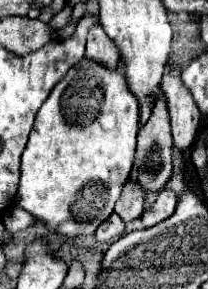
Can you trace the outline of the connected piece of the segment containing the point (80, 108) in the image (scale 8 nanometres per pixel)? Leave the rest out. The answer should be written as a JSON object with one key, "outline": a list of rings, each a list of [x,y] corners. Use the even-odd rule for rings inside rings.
{"outline":[[[80,61],[52,89],[50,97],[44,101],[36,115],[36,123],[20,163],[18,207],[26,209],[36,217],[36,221],[64,237],[92,235],[98,225],[112,215],[122,185],[130,177],[138,129],[138,103],[134,97],[130,97],[122,75],[112,69],[102,69],[102,65],[96,61]]]}

